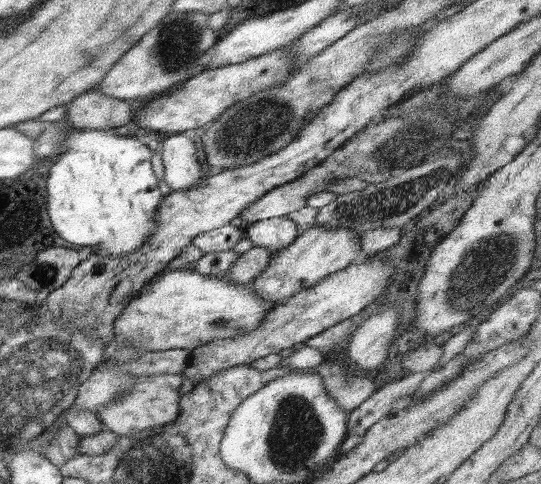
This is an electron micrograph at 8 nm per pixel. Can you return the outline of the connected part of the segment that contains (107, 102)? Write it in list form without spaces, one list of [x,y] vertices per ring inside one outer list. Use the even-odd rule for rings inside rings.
[[[95,88],[68,102],[64,120],[77,128],[107,130],[132,122],[138,111],[132,100],[116,99]]]

